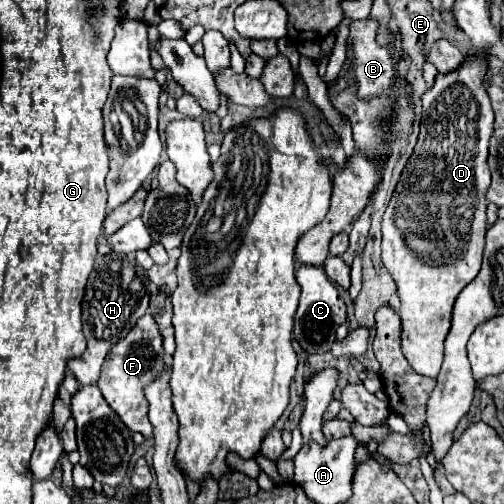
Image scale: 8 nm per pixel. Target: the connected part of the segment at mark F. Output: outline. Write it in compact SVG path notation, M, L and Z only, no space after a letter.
M144 314L138 318L134 328L110 348L102 372L98 378L98 388L108 402L108 406L122 418L122 422L132 432L140 432L144 438L152 438L152 424L148 420L148 400L144 398L144 386L154 380L154 376L160 376L164 366L164 348L162 348L162 336L158 332L158 324L150 314Z

